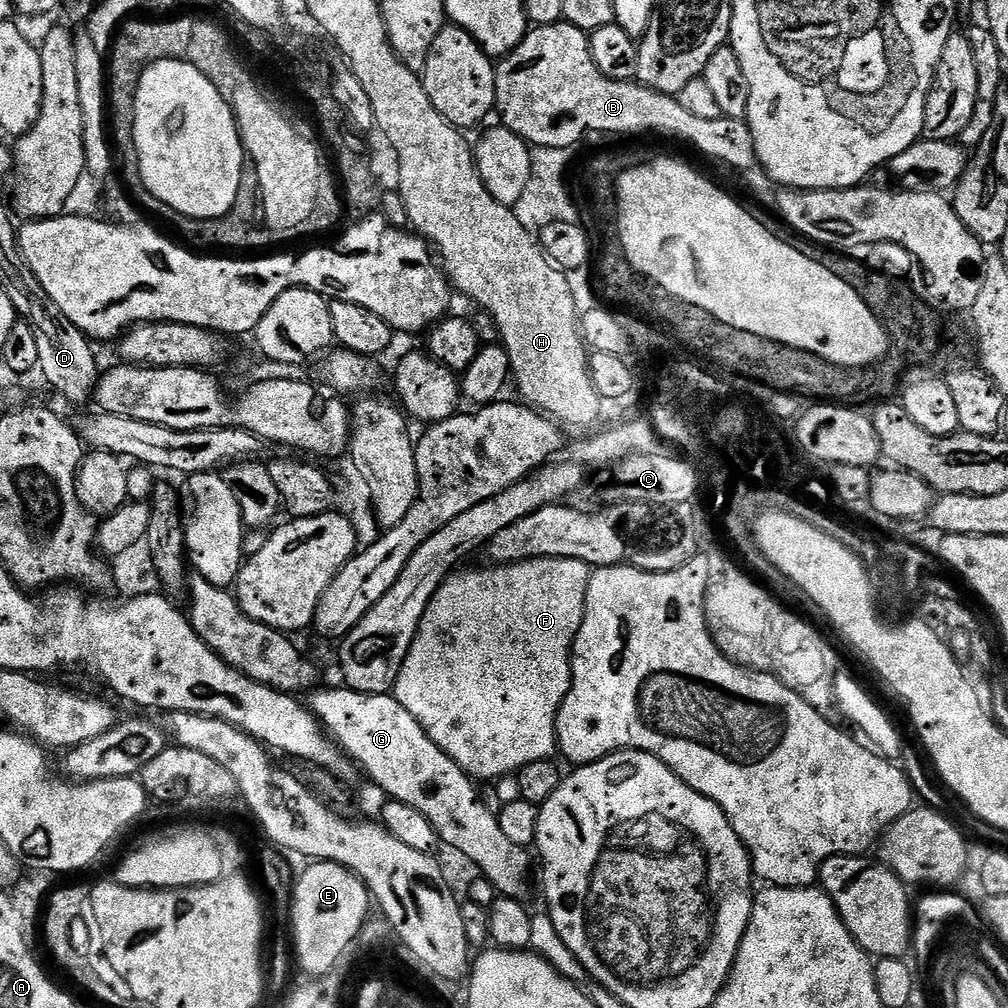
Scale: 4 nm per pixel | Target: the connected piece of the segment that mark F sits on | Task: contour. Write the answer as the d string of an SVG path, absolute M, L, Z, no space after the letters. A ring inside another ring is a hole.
M547 556L541 560L522 560L519 564L487 567L476 568L473 572L457 570L436 591L426 614L420 620L418 630L414 634L414 642L406 654L406 662L402 662L402 670L398 674L394 689L396 701L402 706L406 706L406 710L410 710L410 714L414 714L414 718L418 718L422 730L426 730L428 737L450 759L458 762L458 766L462 766L466 775L480 782L496 780L499 776L509 775L508 777L511 777L519 772L522 766L526 766L530 762L547 760L557 751L556 719L558 710L572 685L572 642L582 626L590 575L589 565L583 564L581 560L555 560L553 556Z

